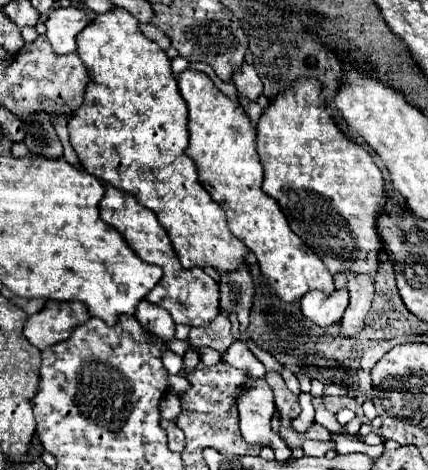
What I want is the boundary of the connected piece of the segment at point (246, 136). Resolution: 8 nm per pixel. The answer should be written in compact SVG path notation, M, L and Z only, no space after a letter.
M185 69L177 77L179 91L189 107L189 147L187 157L193 159L199 183L217 201L229 219L229 229L241 239L259 259L261 271L269 285L283 301L299 301L305 293L319 289L325 293L335 291L333 275L303 241L291 231L283 211L273 197L261 191L263 167L255 151L255 125L249 121L243 107L223 95L213 81L199 71Z

